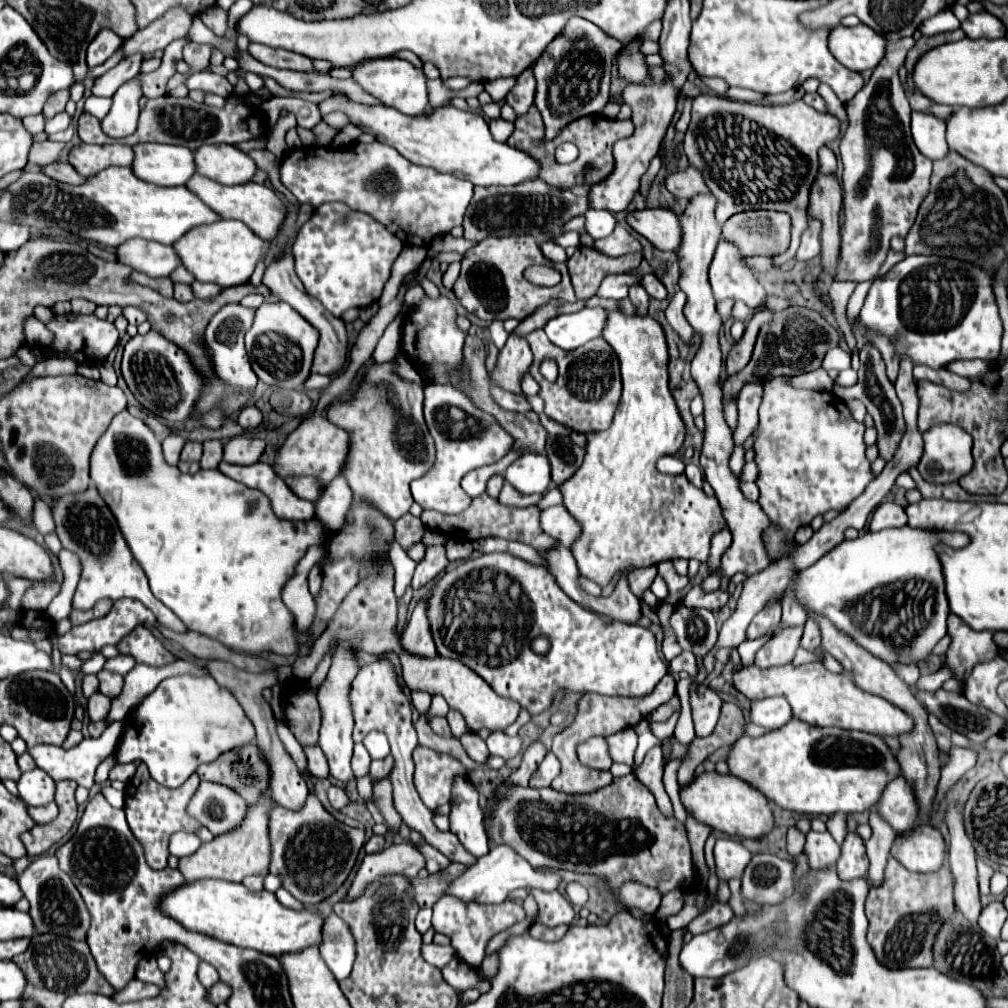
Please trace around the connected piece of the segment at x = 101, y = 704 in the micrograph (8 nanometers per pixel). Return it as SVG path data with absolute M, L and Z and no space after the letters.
M101 692L93 694L93 696L89 698L89 702L87 702L87 712L89 712L91 722L99 722L99 720L107 718L107 714L109 714L109 706L111 706L111 698L103 696Z

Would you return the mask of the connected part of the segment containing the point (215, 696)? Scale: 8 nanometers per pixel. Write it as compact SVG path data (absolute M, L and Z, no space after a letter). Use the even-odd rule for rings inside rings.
M171 676L155 692L147 694L125 720L121 744L115 750L115 762L143 762L151 778L167 788L179 788L199 764L215 760L219 754L255 740L255 730L237 698L205 676Z

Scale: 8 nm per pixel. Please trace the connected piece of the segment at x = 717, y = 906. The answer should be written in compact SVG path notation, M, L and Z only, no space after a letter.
M715 902L705 914L697 916L693 922L689 922L687 930L695 936L695 934L703 934L703 932L709 932L713 928L721 928L723 924L727 924L729 920L733 918L733 910L729 904L721 904L721 902Z

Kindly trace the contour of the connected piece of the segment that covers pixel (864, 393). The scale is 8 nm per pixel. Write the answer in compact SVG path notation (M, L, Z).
M871 342L861 348L859 358L861 358L861 370L859 370L859 382L857 382L857 386L853 386L853 388L839 388L839 386L835 386L833 392L835 392L835 396L839 396L841 400L857 398L857 400L861 400L861 402L867 406L867 412L869 412L869 414L873 416L873 420L875 420L879 454L881 454L885 460L891 460L891 456L893 456L893 452L897 450L897 446L899 446L899 442L901 442L901 436L903 436L903 432L905 432L905 422L903 422L903 418L901 418L901 404L899 404L899 398L897 398L897 394L895 394L893 384L887 380L883 358L881 358L881 354L871 346Z

